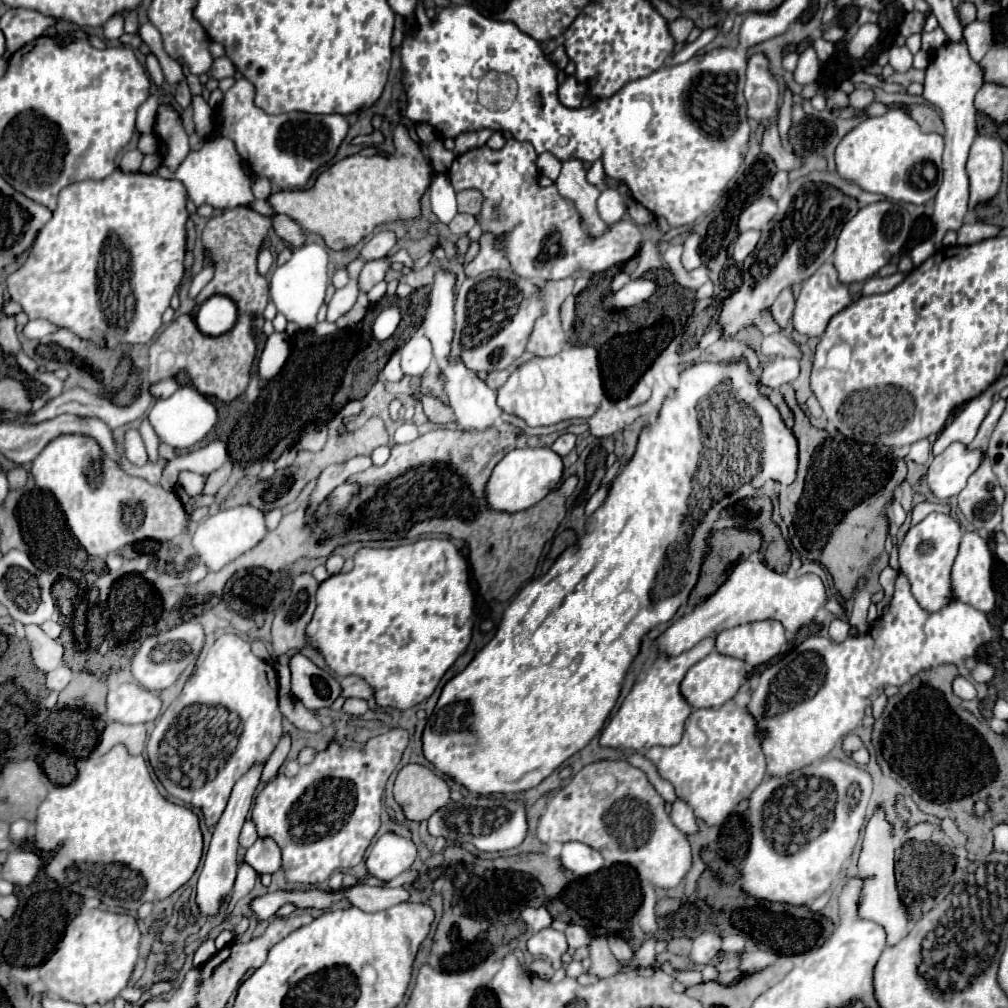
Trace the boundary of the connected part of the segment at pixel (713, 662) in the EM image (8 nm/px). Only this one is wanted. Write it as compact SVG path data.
M711 652L703 660L699 660L695 666L689 668L689 672L685 674L685 678L681 682L681 694L693 708L721 706L721 704L725 704L727 700L731 700L737 694L745 674L747 674L747 670L745 670L743 660L723 656L719 652Z

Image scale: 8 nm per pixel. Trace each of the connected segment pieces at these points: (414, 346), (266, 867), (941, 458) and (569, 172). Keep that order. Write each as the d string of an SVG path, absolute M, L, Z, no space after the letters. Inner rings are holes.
M413 334L409 342L401 346L401 368L405 376L423 376L431 366L433 348L425 334Z
M259 838L245 856L245 862L257 874L275 874L281 870L281 852L279 846L271 838Z
M951 444L945 452L935 456L927 468L925 480L931 494L939 500L957 496L979 466L979 460L979 452L967 452L965 444Z
M581 160L563 162L561 174L559 174L555 186L563 198L569 198L575 204L575 208L579 210L581 218L585 220L585 226L591 236L601 236L607 230L607 224L599 218L597 206L595 206L599 190L587 182Z

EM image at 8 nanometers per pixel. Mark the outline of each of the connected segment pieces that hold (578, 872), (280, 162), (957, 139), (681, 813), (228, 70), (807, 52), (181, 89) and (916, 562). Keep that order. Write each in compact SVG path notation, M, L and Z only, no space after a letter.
M567 842L563 844L561 852L561 862L567 870L571 870L577 878L595 874L605 866L605 860L597 850L591 846L585 846L583 842Z
M239 78L223 96L223 102L217 110L217 134L223 134L227 138L231 138L237 146L239 156L249 164L251 172L265 176L269 180L273 180L279 188L283 190L295 190L295 188L305 188L309 176L325 162L329 162L341 140L347 134L347 118L341 114L305 114L305 112L287 112L287 114L277 114L277 116L269 116L265 114L261 108L257 108L253 104L253 96L255 96L255 86L247 80L247 78Z
M947 42L929 54L929 66L925 70L925 90L923 98L939 108L945 122L945 152L943 152L943 182L935 196L935 210L931 216L935 223L934 243L937 250L943 248L942 240L947 230L959 230L967 218L969 200L969 180L965 172L967 152L977 136L975 106L973 98L977 90L985 84L985 68L969 56L965 42Z
M679 798L673 802L671 820L673 820L673 824L675 824L681 832L685 832L685 834L693 834L693 832L697 830L697 824L695 824L695 816L693 816L691 806L689 806L687 802L679 800Z
M217 58L215 62L213 62L213 66L211 66L211 76L213 78L217 78L217 80L221 80L221 78L229 78L229 76L233 76L235 74L235 66L233 66L233 62L229 60L229 58Z
M809 44L809 46L801 52L801 56L799 56L799 64L797 64L797 70L793 72L793 74L795 74L795 82L799 82L799 84L803 84L803 86L809 84L809 82L813 82L813 80L819 76L817 68L819 68L817 52L815 52L813 44Z
M185 80L179 82L179 86L177 86L177 94L175 94L175 100L177 100L177 104L179 104L183 110L191 106L191 92L189 92L189 87Z
M931 512L925 520L911 526L901 544L899 544L899 572L907 576L911 584L911 592L921 608L929 612L937 612L953 600L951 590L951 568L959 550L961 542L961 528L959 522L953 520L949 514Z

